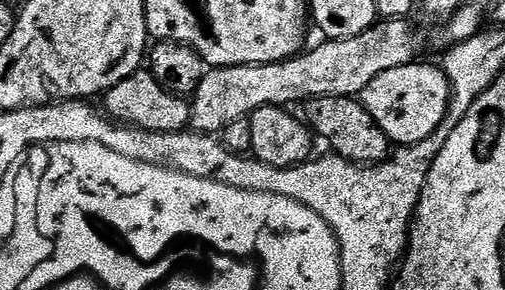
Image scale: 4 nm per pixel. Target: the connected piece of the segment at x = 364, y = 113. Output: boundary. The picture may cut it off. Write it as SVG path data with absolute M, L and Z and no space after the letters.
M316 97L304 102L303 120L318 138L330 145L338 157L355 165L380 165L391 153L389 136L371 119L371 111L357 97Z

